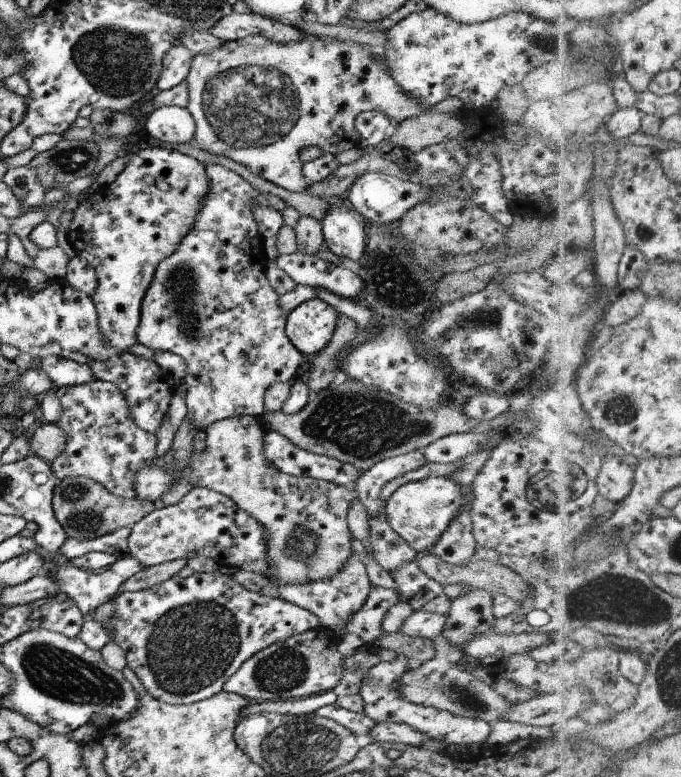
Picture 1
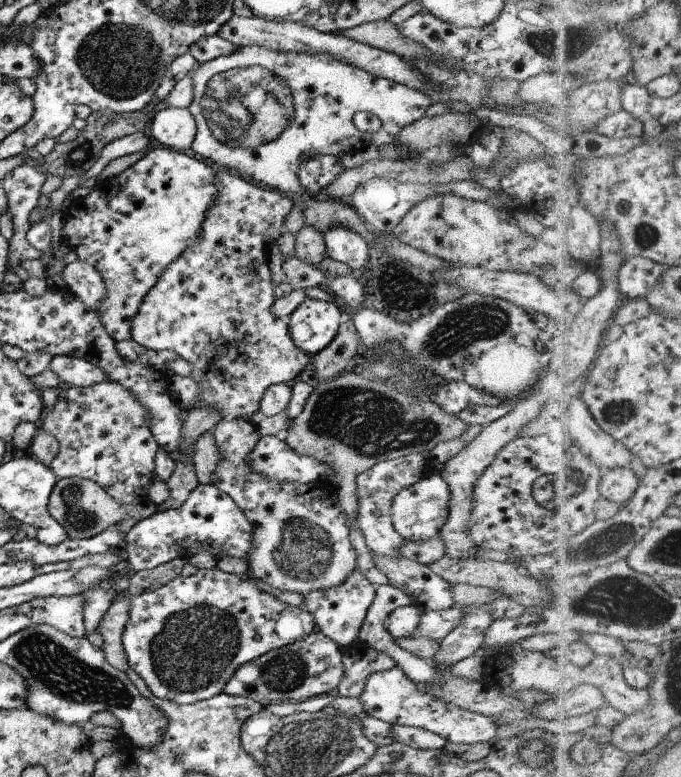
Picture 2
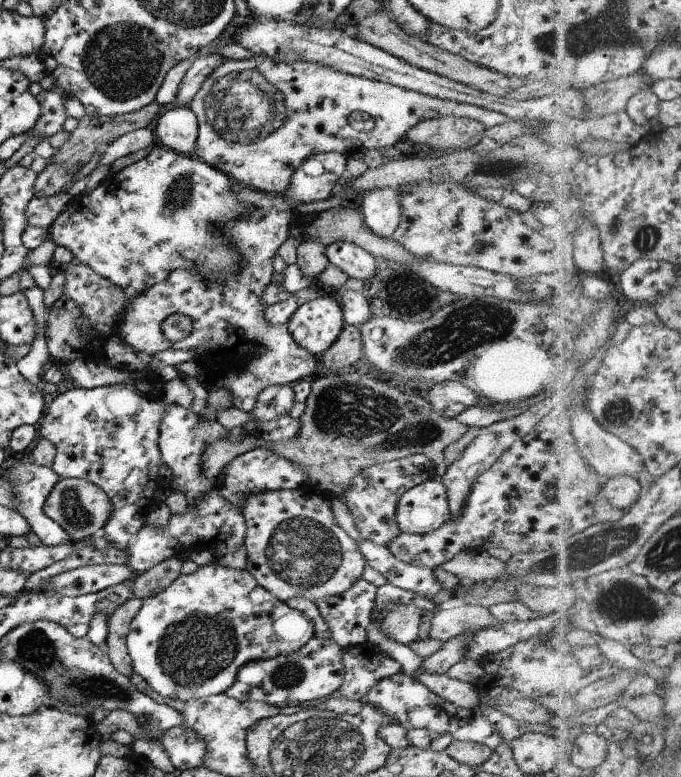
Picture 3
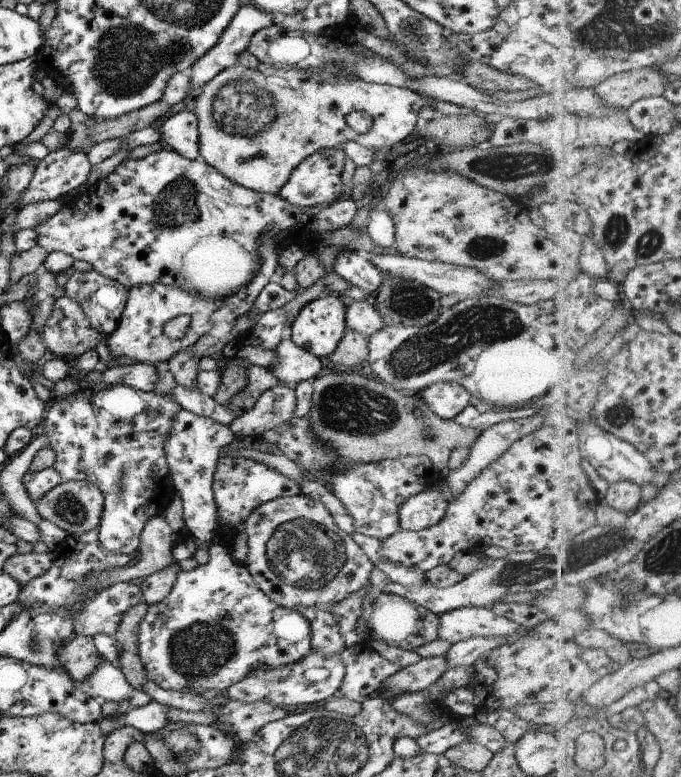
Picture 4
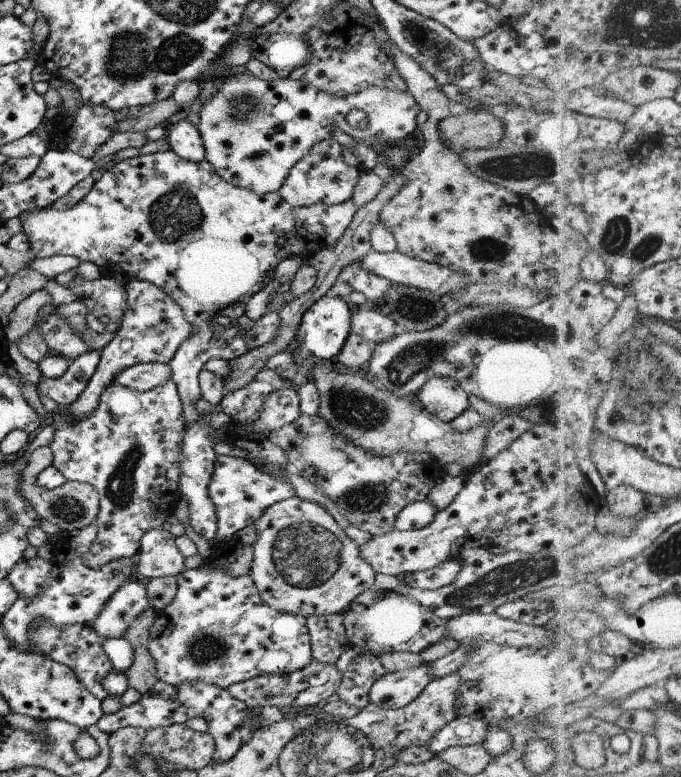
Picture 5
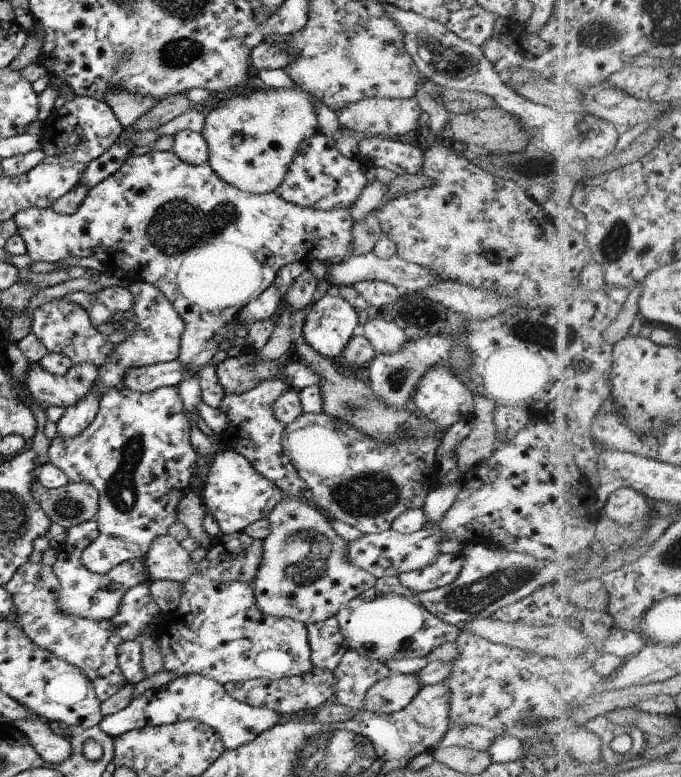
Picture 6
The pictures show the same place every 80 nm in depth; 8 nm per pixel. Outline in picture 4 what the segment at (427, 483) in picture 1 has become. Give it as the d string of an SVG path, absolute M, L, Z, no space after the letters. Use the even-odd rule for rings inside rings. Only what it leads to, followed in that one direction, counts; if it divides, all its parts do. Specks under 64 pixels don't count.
M436 484L425 492L407 497L398 510L399 529L418 531L433 526L441 520L447 505L448 497L441 494Z

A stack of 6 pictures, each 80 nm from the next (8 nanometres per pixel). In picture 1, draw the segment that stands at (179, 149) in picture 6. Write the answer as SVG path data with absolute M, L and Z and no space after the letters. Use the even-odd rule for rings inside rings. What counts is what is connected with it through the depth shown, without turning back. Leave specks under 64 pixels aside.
M157 107L145 121L147 134L165 144L185 144L192 140L194 122L186 108Z

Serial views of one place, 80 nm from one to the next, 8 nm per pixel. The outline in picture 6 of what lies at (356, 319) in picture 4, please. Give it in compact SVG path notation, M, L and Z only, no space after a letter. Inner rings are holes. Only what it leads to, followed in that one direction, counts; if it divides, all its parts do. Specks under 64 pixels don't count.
M383 313L369 321L363 317L362 314L357 332L371 343L376 355L379 353L390 355L406 346L403 330L399 329L392 320L385 318Z

